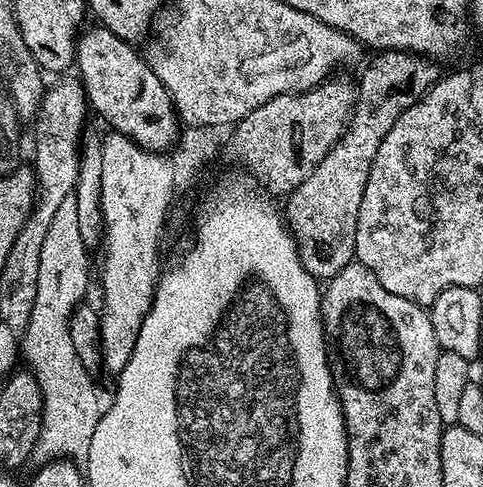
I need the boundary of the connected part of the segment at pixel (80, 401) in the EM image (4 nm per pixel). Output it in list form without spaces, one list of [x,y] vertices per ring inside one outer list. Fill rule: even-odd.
[[[71,195],[56,209],[54,219],[43,238],[38,253],[37,292],[34,293],[33,308],[30,309],[27,326],[22,331],[22,359],[28,362],[27,370],[36,380],[40,390],[39,430],[34,447],[44,461],[87,460],[90,441],[102,414],[102,403],[100,407],[99,401],[96,400],[96,389],[92,385],[93,376],[84,368],[82,361],[78,361],[78,353],[74,353],[74,341],[70,339],[68,324],[73,310],[81,306],[83,299],[80,298],[88,291],[88,251],[84,248],[84,231],[80,228],[80,222],[82,216],[77,208],[75,196]]]

